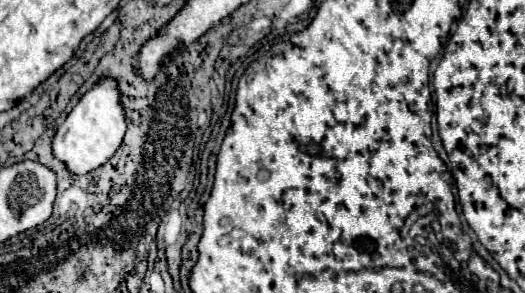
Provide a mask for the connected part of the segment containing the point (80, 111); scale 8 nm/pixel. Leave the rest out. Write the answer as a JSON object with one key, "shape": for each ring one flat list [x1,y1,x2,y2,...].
{"shape":[[102,77,100,83,78,101,78,105,66,117,66,121,58,127,52,141,52,153,58,161,66,165,70,173,86,175,104,165,116,153,116,149,122,143,124,131,126,123,124,123,124,109,120,107,118,85,114,79]]}

